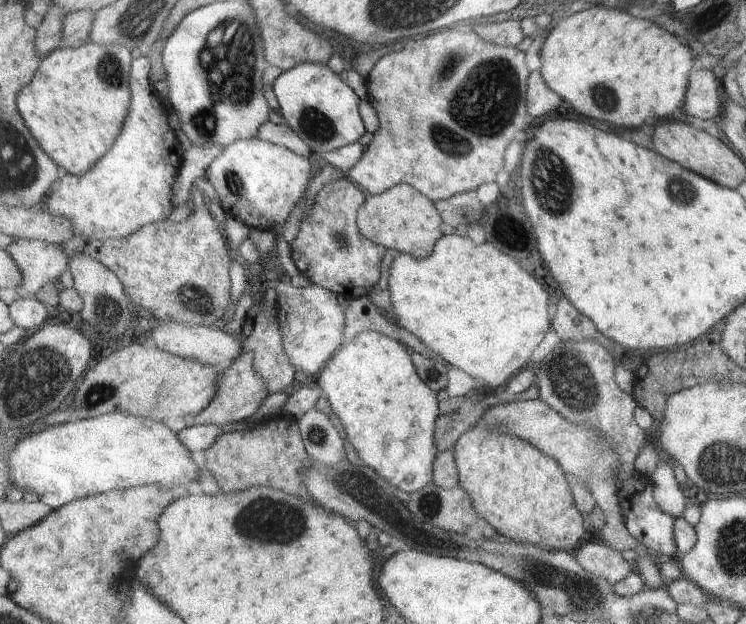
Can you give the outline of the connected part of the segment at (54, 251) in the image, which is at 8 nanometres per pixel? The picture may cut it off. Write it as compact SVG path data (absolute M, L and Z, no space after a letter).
M19 239L7 251L24 274L24 284L15 288L21 298L33 297L47 283L58 282L59 276L70 268L70 256L65 254L62 245Z

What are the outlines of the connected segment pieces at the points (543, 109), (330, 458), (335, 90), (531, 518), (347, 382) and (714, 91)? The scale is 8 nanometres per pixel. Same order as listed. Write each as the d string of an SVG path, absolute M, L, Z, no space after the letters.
M539 70L529 73L527 101L529 116L534 120L537 116L555 110L562 102L549 87L545 86Z
M322 407L309 410L298 422L305 448L313 460L334 467L346 459L343 438Z
M299 63L274 82L274 91L280 102L279 113L319 157L359 142L366 129L357 93L347 84L343 74L333 72L327 63Z
M481 422L461 436L453 448L458 466L460 486L467 490L475 502L476 511L502 539L541 546L542 548L572 552L586 539L582 514L576 509L565 472L552 456L537 447L518 439L515 435L501 435Z
M363 331L356 337L353 337L350 341L345 341L345 343L341 345L341 348L339 348L339 350L331 357L331 360L329 360L323 367L323 370L321 370L314 382L322 389L324 394L324 404L335 412L340 422L343 422L342 426L344 427L346 436L349 436L349 441L359 454L363 463L374 468L393 486L396 486L403 492L408 492L410 495L416 493L418 490L424 489L428 484L433 483L432 480L435 474L436 456L439 454L440 450L435 440L436 422L439 416L441 416L439 400L436 395L437 392L431 390L429 385L417 372L415 363L412 361L411 350L409 347L397 339L389 338L389 335L384 335L377 331Z
M694 68L688 74L681 108L689 117L699 120L713 119L722 111L726 98L727 94L724 92L722 82L713 77L711 70Z

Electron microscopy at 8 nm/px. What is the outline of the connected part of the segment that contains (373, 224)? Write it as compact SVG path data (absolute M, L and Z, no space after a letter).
M400 184L387 189L379 196L369 195L358 214L361 232L374 243L389 250L429 258L437 240L443 236L444 219L432 199L408 184Z

